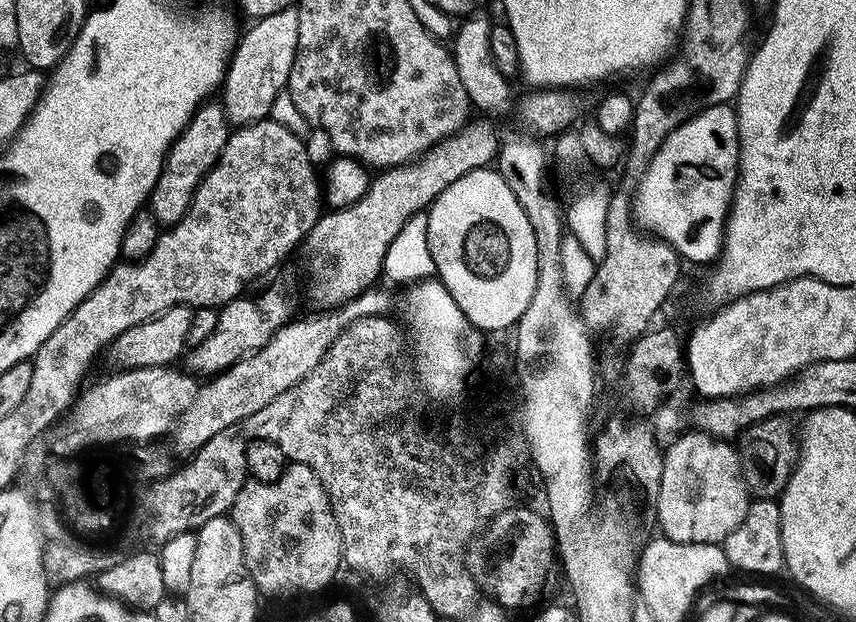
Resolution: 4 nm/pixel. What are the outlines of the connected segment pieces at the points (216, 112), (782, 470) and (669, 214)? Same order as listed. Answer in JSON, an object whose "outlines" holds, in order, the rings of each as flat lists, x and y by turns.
{"outlines":[[[205,102,192,115,190,122,180,132,180,137,172,143,172,148,164,158,162,174,158,174,158,182,150,197,150,211,157,224,161,226,176,225,190,210,190,202,194,202,194,194,203,182,204,176,218,162,222,150,230,135,228,116,224,112,223,103]],[[772,416,745,429,738,440,741,474,749,493,757,500,779,497,800,460,798,424,788,416]],[[731,103,701,107,664,139,662,146,639,173,640,185,632,196,632,215,647,235,666,241,687,263,689,260,692,264,711,265,724,247,728,210,736,193,739,173,740,139,735,107]]]}

